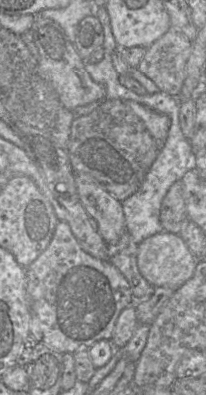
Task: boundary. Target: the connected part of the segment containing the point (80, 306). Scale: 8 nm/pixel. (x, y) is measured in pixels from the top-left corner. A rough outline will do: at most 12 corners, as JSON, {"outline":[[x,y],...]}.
{"outline":[[59,221],[26,267],[30,336],[110,340],[129,282]]}

